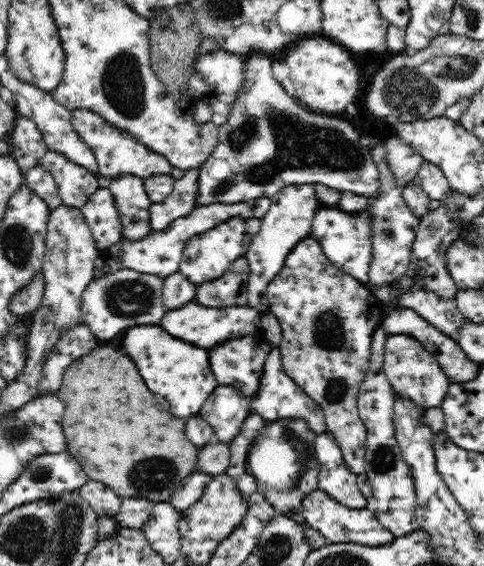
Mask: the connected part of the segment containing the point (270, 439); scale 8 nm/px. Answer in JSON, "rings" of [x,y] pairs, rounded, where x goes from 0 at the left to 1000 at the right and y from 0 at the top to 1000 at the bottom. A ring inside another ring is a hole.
{"rings":[[[620,740],[558,746],[531,770],[512,799],[512,836],[529,846],[535,878],[558,889],[570,910],[599,912],[636,873],[659,866],[659,820],[651,779],[655,767]]]}

